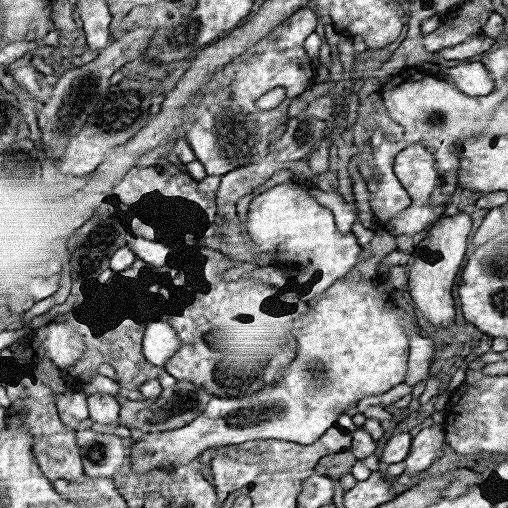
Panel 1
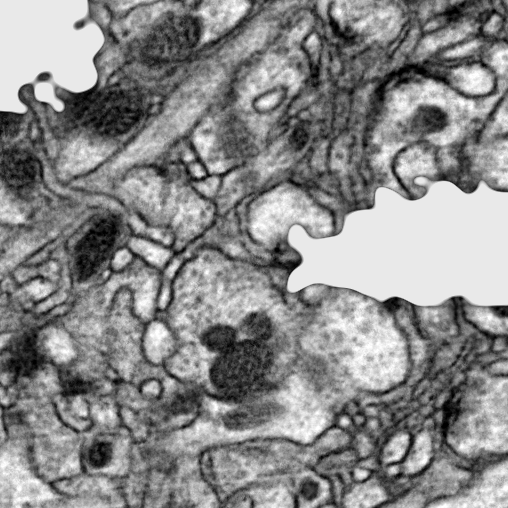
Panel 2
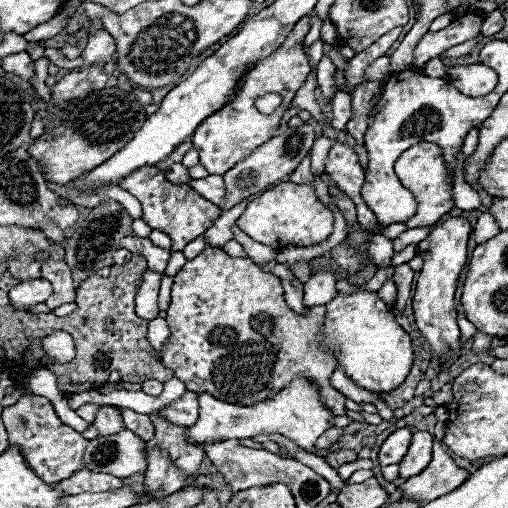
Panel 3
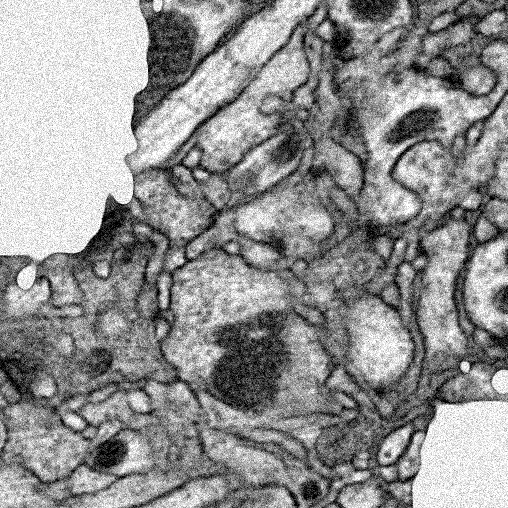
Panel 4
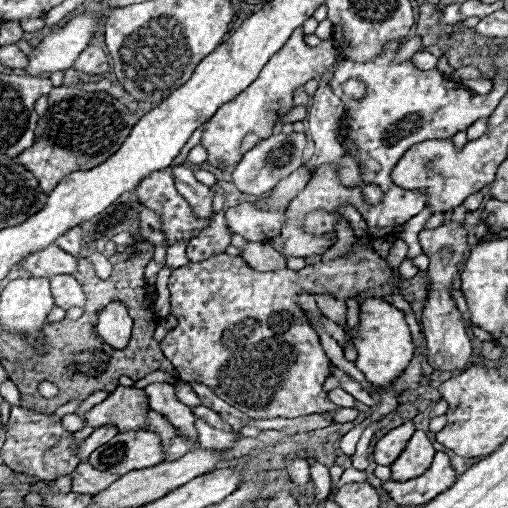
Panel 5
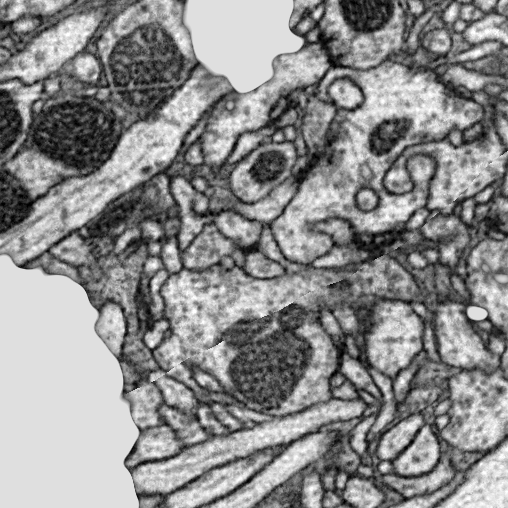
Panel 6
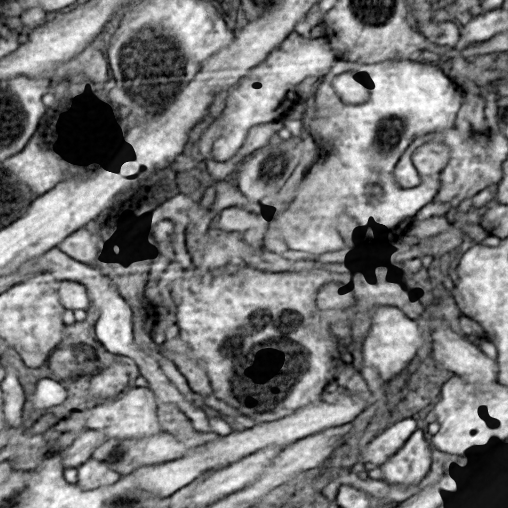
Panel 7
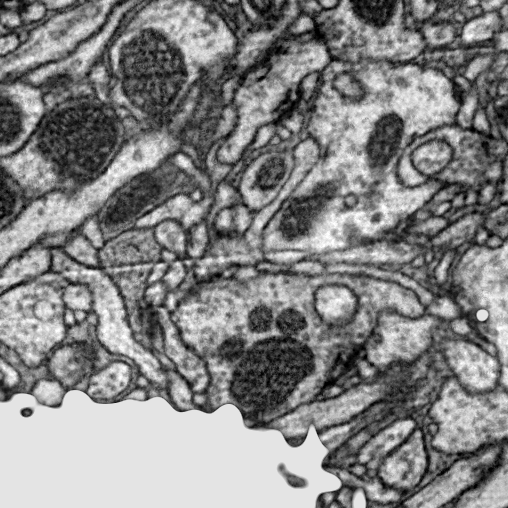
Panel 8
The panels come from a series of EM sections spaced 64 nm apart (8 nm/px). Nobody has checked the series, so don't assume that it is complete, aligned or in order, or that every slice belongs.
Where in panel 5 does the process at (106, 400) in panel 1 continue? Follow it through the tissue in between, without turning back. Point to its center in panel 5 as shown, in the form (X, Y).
(100, 436)

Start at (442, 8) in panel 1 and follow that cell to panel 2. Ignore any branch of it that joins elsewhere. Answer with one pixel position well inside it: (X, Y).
(459, 0)

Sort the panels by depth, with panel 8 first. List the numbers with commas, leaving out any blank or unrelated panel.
8, 7, 6, 5, 4, 3, 2, 1

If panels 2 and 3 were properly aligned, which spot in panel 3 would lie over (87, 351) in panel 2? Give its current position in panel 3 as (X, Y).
(87, 351)

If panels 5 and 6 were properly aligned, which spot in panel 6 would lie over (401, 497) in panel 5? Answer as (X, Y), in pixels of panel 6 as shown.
(408, 492)

